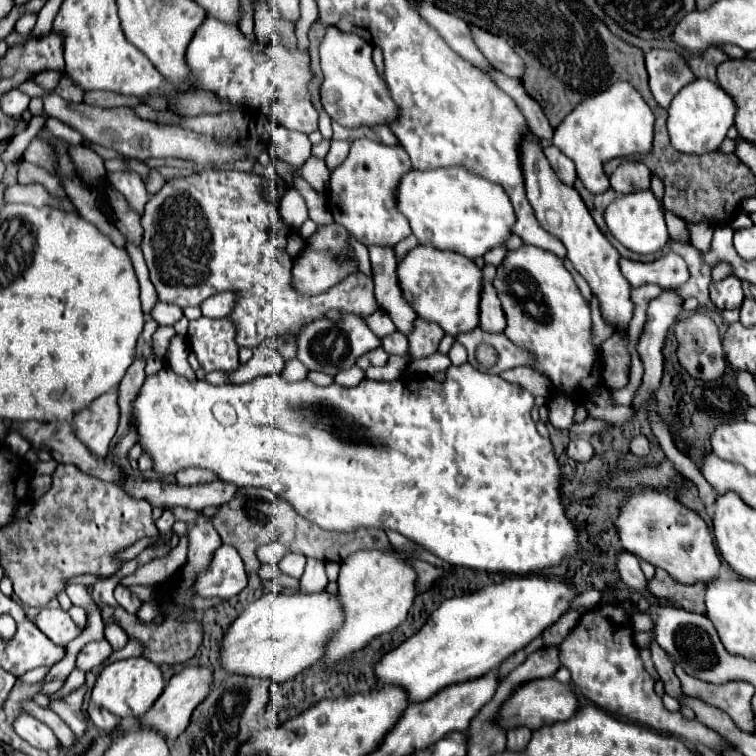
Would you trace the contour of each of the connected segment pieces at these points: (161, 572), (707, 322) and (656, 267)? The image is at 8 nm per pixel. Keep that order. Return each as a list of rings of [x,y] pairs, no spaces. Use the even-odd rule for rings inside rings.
[[[183,535],[179,544],[170,550],[167,556],[155,559],[150,563],[138,568],[133,574],[121,579],[124,586],[157,586],[165,583],[170,576],[185,564],[188,552],[188,538]]]
[[[694,313],[686,319],[680,319],[680,321],[676,321],[674,333],[678,339],[678,351],[676,351],[678,361],[690,377],[702,379],[702,381],[712,381],[712,379],[720,379],[724,375],[728,361],[726,361],[722,345],[720,345],[720,331],[710,317],[706,317],[702,313]]]
[[[674,253],[662,255],[660,259],[650,263],[620,257],[620,269],[632,287],[640,287],[644,283],[656,283],[662,289],[674,289],[686,283],[690,277],[686,261]]]

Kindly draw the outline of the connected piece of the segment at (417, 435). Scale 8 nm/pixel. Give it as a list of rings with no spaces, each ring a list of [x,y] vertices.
[[[470,363],[462,365],[450,365],[446,371],[444,383],[434,381],[432,377],[424,379],[396,379],[396,381],[372,381],[362,379],[356,387],[342,387],[342,385],[328,385],[318,387],[310,381],[296,381],[288,383],[280,375],[266,375],[256,377],[254,381],[242,383],[242,385],[212,385],[202,379],[188,381],[186,377],[180,377],[172,373],[172,369],[160,369],[160,373],[146,377],[144,385],[138,391],[138,397],[132,401],[132,415],[136,421],[136,433],[142,451],[152,457],[152,471],[156,475],[166,477],[174,475],[176,471],[188,469],[188,467],[200,467],[210,469],[220,481],[234,483],[238,487],[266,487],[278,497],[286,499],[294,505],[294,509],[306,517],[308,521],[316,523],[322,529],[328,531],[352,531],[360,527],[378,527],[378,529],[394,529],[402,533],[404,537],[412,539],[420,547],[428,549],[436,557],[452,563],[470,567],[476,571],[490,571],[490,573],[514,573],[514,575],[526,575],[534,571],[542,571],[548,567],[560,565],[566,557],[574,557],[580,553],[580,535],[574,527],[574,523],[566,517],[566,509],[562,503],[562,471],[558,465],[558,459],[554,455],[554,447],[548,439],[542,439],[536,431],[536,425],[532,421],[532,405],[534,395],[520,385],[508,383],[498,375],[482,373],[474,369]]]

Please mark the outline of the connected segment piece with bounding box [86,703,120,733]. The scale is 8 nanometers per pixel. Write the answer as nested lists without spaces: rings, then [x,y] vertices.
[[[88,703],[86,713],[88,713],[88,719],[90,719],[100,731],[106,731],[106,733],[112,731],[112,729],[116,729],[116,725],[120,723],[120,719],[118,719],[116,715],[112,715],[108,709],[98,707],[98,705],[94,705],[94,703]]]

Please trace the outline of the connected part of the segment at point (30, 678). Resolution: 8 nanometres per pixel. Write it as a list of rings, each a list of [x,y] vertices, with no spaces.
[[[51,667],[34,668],[21,676],[21,680],[26,683],[34,683],[41,681],[48,673]]]

